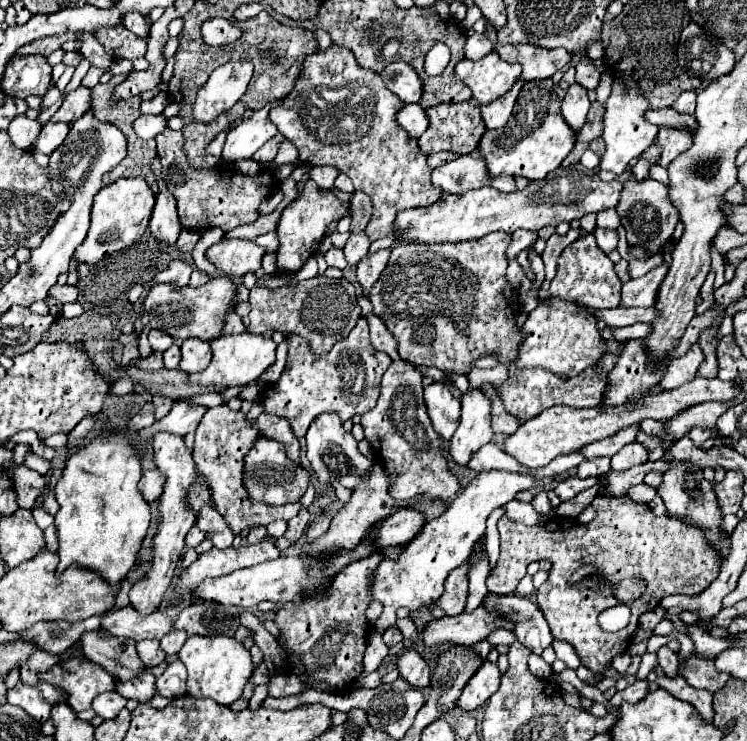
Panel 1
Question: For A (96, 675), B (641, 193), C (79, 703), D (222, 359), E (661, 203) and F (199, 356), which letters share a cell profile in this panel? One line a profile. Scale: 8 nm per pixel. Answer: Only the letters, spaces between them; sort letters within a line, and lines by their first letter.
A C
B E
D
F

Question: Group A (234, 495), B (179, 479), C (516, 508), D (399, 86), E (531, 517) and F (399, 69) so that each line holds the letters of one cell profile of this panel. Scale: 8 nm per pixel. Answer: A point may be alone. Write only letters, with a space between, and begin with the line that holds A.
A
B
C E
D F

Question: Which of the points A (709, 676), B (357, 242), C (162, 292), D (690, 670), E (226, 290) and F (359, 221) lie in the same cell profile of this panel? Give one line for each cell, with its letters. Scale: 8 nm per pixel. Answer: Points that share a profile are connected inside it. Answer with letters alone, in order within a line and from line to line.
A D
B
C E
F

